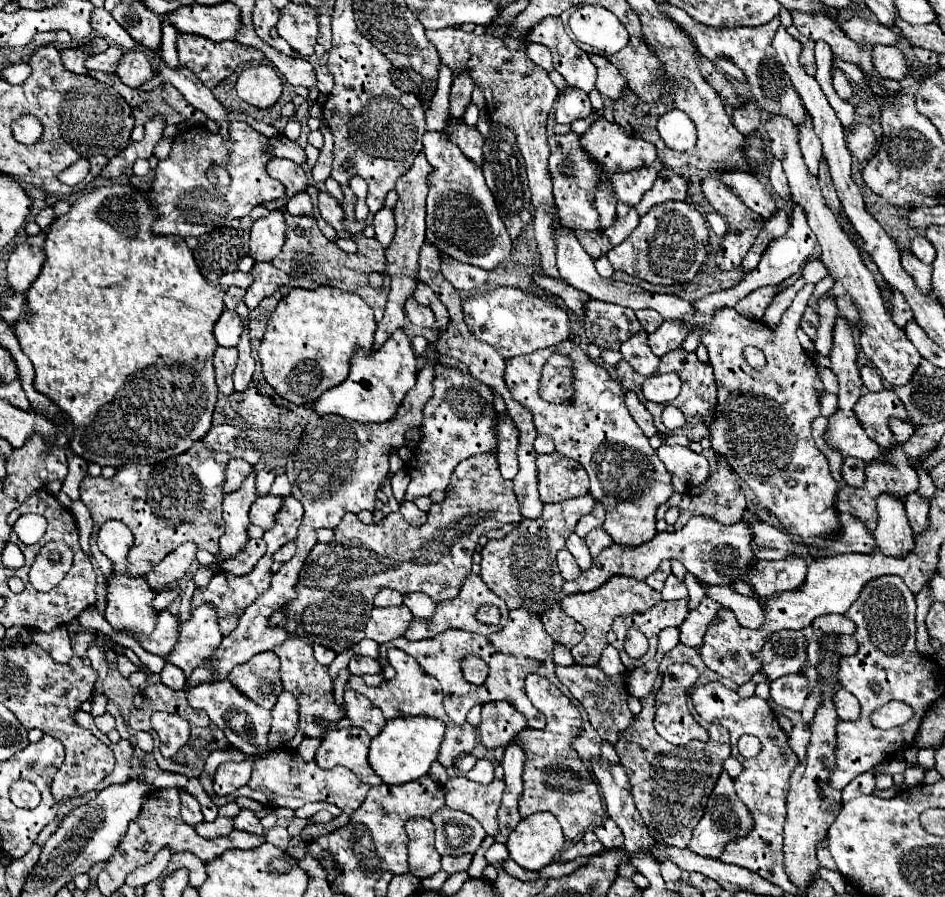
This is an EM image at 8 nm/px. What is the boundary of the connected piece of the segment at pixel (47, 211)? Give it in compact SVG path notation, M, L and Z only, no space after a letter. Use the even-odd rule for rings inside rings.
M51 207L41 209L41 211L37 213L37 217L35 217L37 225L41 227L41 231L47 231L47 229L49 229L49 225L53 223L53 219L55 219L55 213L53 213L53 209L51 209Z

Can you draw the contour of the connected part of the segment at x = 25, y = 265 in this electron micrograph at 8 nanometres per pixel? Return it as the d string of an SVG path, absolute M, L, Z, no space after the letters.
M29 243L17 245L7 263L7 289L11 293L25 293L29 285L35 281L35 277L41 273L43 261L45 253L41 247Z

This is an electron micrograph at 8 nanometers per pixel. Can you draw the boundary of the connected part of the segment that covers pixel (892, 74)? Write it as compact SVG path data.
M875 45L873 47L873 55L871 61L875 65L875 71L883 77L883 79L903 79L909 75L909 61L903 57L903 53L897 47L889 47L889 45Z

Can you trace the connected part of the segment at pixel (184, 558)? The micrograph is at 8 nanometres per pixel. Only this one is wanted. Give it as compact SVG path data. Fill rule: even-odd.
M183 543L173 553L169 553L165 559L161 559L151 569L151 573L145 575L151 591L159 593L159 591L167 589L169 585L173 585L175 581L179 581L181 577L185 577L191 563L195 561L195 553L197 553L195 543Z

